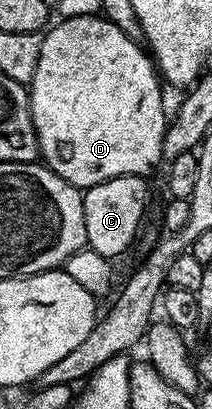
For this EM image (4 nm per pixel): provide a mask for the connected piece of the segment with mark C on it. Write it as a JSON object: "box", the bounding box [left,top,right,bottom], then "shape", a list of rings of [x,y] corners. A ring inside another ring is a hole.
{"box":[83,176,147,258],"shape":[[[142,176],[109,178],[83,192],[85,230],[89,248],[108,258],[119,256],[135,238],[147,208],[147,183]]]}

